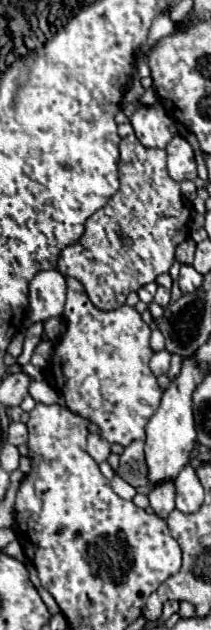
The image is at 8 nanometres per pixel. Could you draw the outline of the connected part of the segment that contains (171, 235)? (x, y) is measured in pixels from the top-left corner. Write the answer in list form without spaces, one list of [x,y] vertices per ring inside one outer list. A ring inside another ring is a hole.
[[[134,134],[122,138],[120,142],[120,190],[114,194],[104,208],[94,212],[86,220],[86,230],[82,238],[64,248],[58,258],[58,272],[76,278],[92,304],[98,310],[116,310],[124,304],[130,292],[140,286],[154,282],[158,274],[168,272],[174,262],[174,250],[180,242],[190,236],[190,208],[180,192],[180,184],[170,178],[166,170],[166,150],[144,148]]]

